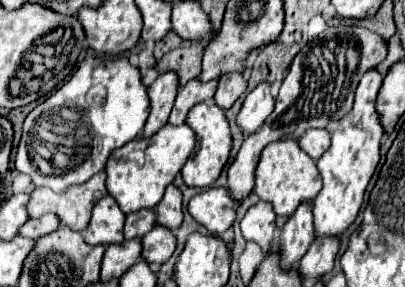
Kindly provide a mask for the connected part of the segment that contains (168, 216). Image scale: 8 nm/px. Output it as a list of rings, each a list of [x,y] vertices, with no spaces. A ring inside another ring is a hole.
[[[170,184],[166,188],[162,202],[154,210],[156,210],[156,224],[160,224],[168,230],[176,230],[182,224],[182,194],[180,194],[180,190],[174,184]]]

